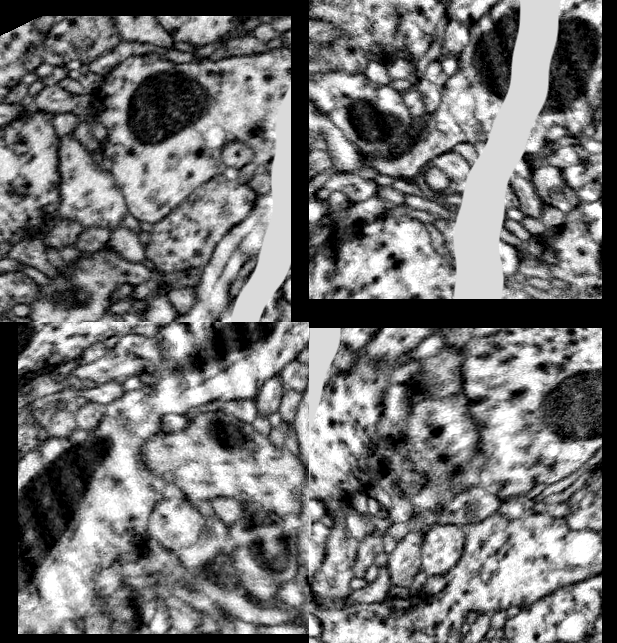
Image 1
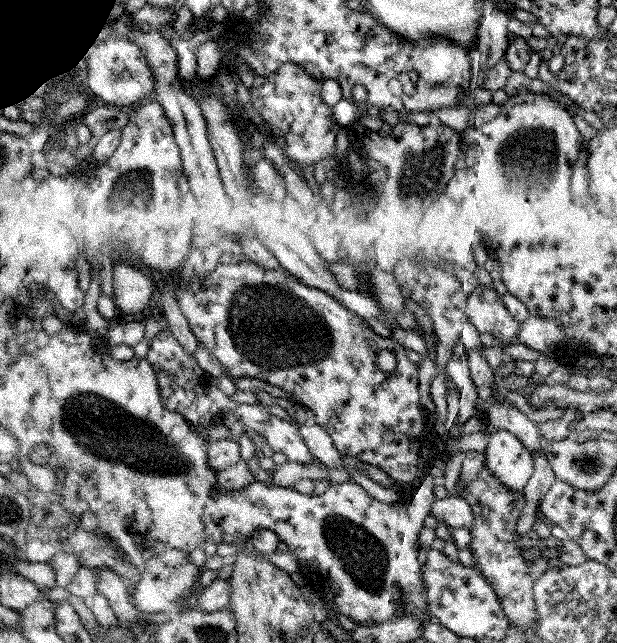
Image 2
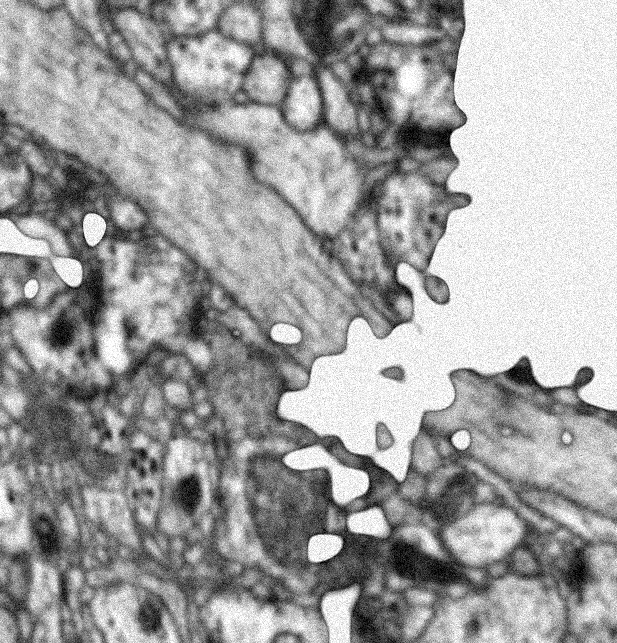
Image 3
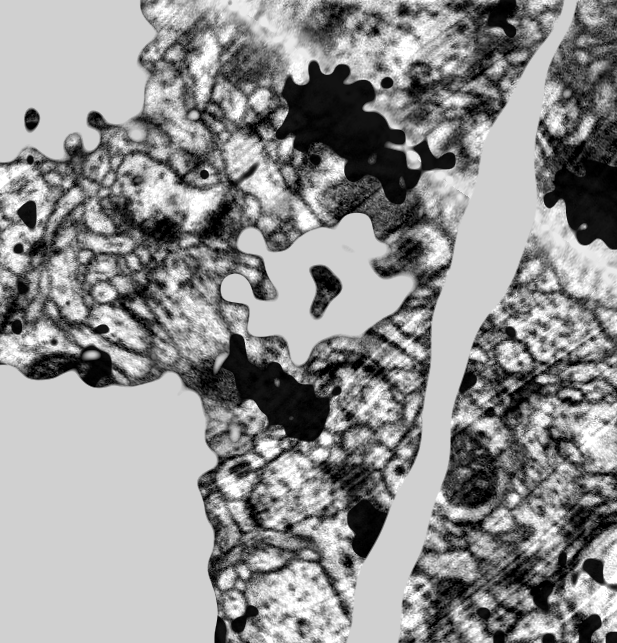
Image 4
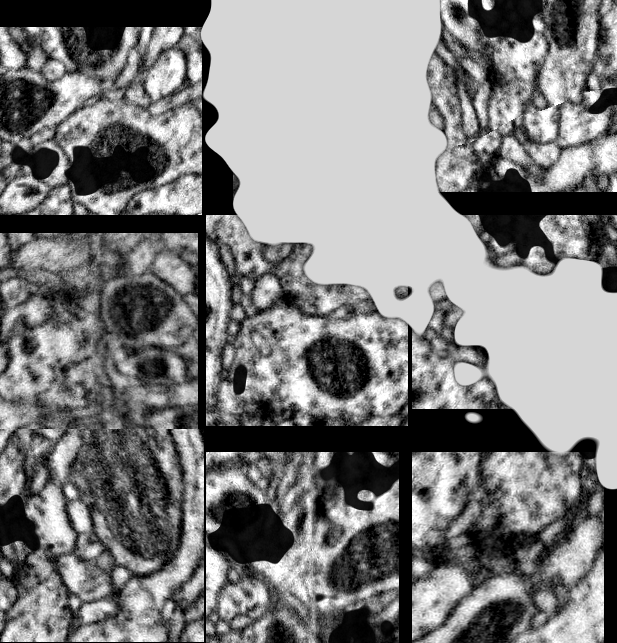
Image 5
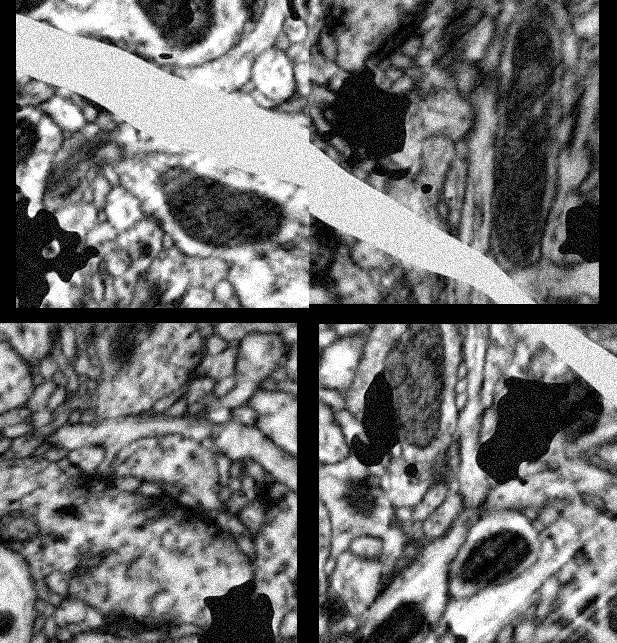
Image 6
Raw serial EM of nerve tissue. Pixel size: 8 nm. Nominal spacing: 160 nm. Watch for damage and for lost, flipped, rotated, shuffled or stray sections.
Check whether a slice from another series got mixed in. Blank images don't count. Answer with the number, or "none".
3

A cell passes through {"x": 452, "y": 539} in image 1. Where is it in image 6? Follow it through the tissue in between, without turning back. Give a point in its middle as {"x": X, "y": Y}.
{"x": 273, "y": 74}

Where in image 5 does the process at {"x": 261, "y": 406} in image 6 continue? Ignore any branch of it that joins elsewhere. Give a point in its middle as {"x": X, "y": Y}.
{"x": 437, "y": 475}

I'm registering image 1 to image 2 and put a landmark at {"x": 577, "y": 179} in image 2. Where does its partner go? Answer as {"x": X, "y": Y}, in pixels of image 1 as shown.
{"x": 186, "y": 55}

